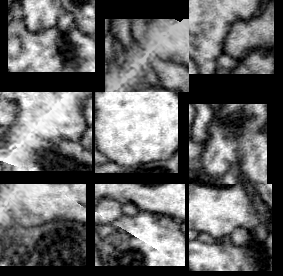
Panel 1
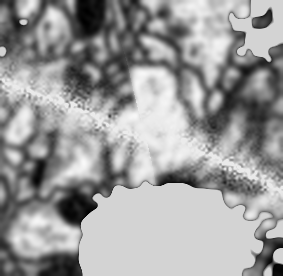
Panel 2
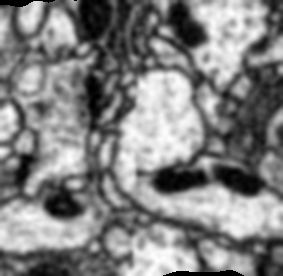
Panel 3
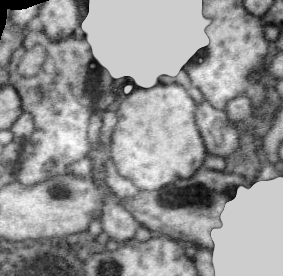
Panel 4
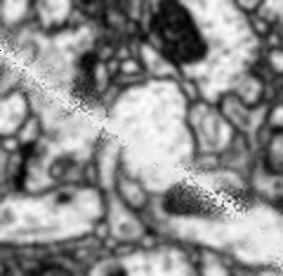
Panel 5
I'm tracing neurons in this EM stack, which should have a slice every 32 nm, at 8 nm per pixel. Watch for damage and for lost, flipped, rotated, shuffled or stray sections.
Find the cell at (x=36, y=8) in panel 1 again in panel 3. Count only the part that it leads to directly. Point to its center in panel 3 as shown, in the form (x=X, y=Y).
(x=60, y=35)

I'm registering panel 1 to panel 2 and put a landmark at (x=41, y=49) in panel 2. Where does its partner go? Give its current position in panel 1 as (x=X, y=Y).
(x=31, y=19)

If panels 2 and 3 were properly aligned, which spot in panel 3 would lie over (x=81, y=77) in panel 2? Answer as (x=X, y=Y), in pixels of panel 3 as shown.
(x=88, y=81)

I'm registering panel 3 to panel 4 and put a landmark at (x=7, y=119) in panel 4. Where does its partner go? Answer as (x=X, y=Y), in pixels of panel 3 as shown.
(x=7, y=135)

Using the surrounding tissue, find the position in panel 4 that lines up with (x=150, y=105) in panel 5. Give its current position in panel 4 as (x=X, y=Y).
(x=157, y=110)

